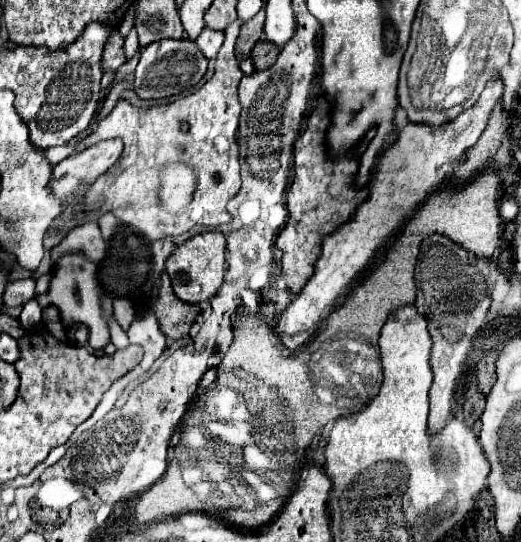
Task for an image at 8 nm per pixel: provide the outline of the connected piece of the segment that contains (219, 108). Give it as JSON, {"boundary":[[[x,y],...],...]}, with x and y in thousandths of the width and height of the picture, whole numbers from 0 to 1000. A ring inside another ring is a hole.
{"boundary":[[[445,41],[434,52],[434,74],[430,74],[430,81],[426,81],[426,89],[415,103],[415,133],[372,173],[353,177],[353,181],[345,181],[330,192],[296,196],[296,199],[280,199],[280,203],[250,196],[246,188],[226,188],[219,196],[219,203],[200,221],[188,225],[188,236],[173,251],[161,255],[161,269],[184,266],[184,262],[207,258],[207,255],[230,255],[230,258],[238,258],[238,280],[230,288],[230,299],[223,299],[200,325],[192,325],[173,343],[173,358],[165,358],[165,380],[184,384],[184,391],[169,391],[169,399],[154,410],[138,406],[134,417],[146,417],[146,413],[169,410],[169,406],[188,406],[200,391],[219,391],[219,399],[226,399],[238,413],[253,417],[276,439],[307,443],[315,435],[353,432],[376,413],[418,417],[418,413],[438,413],[445,406],[445,399],[434,387],[434,376],[461,351],[461,299],[457,299],[461,273],[457,273],[457,262],[453,262],[453,240],[457,240],[457,218],[461,218],[457,151],[468,137],[464,137],[457,111],[449,103],[449,81],[453,81],[453,70],[457,70],[461,44],[464,41]],[[345,225],[361,225],[365,240],[345,244],[342,240]],[[334,292],[357,292],[357,299],[365,299],[365,306],[372,306],[372,314],[380,314],[380,351],[372,354],[372,373],[365,373],[365,380],[357,380],[357,391],[349,391],[349,402],[334,402],[330,395],[311,395],[311,380],[303,380],[303,373],[296,373],[296,343],[303,343],[303,314],[311,314],[311,306],[319,299],[330,299]]]}

